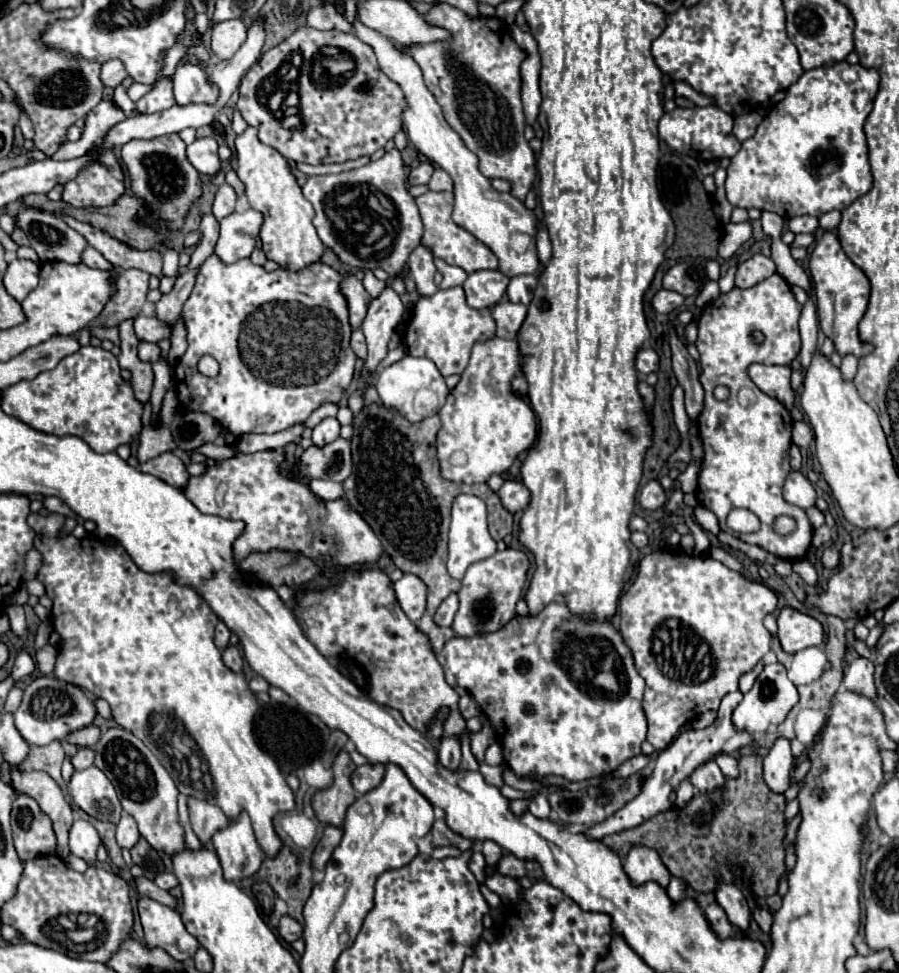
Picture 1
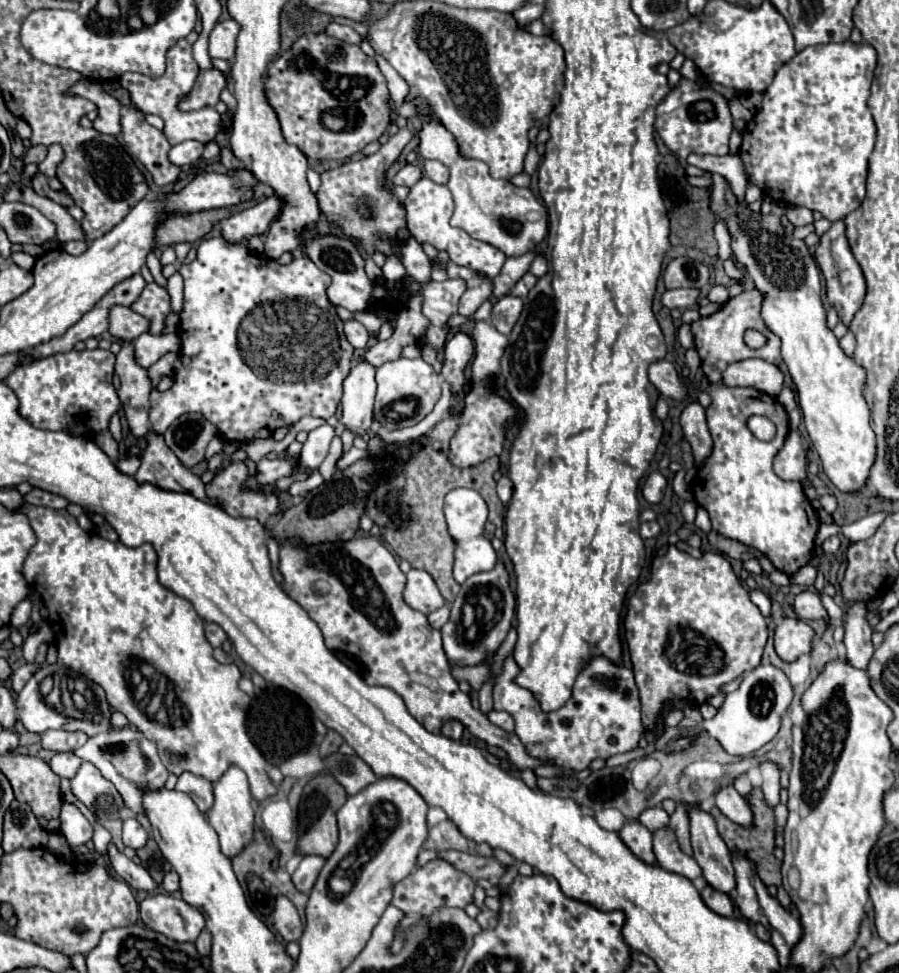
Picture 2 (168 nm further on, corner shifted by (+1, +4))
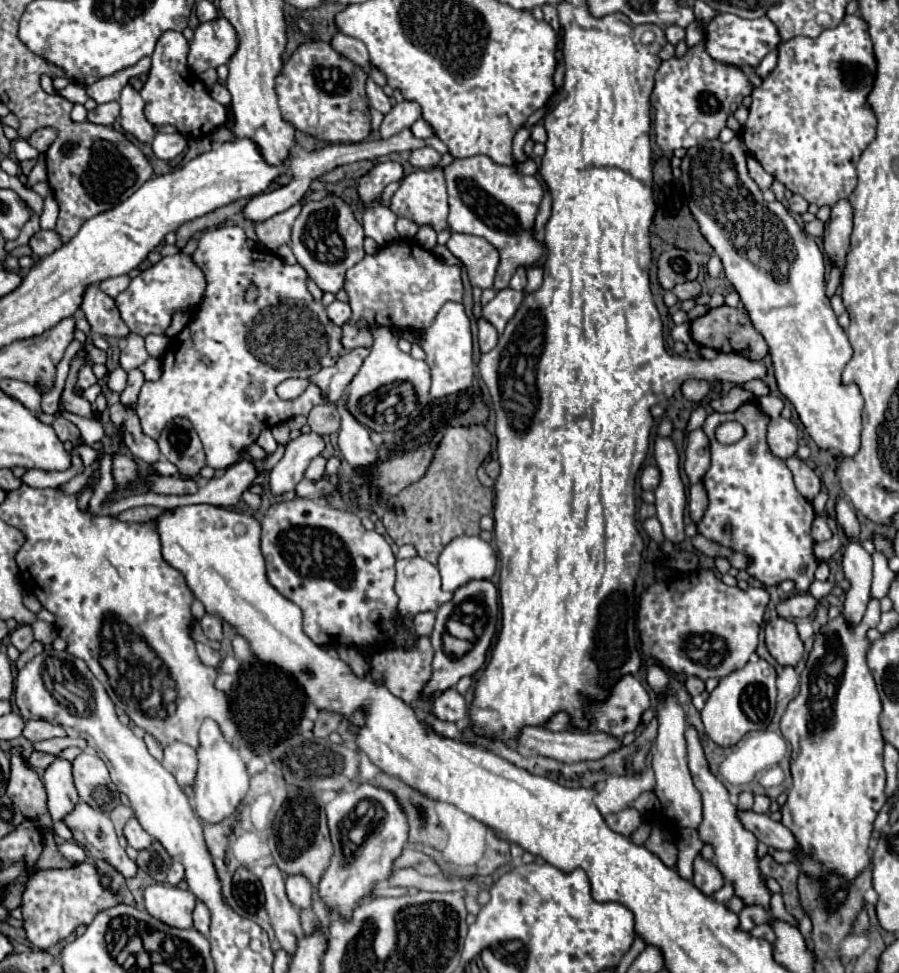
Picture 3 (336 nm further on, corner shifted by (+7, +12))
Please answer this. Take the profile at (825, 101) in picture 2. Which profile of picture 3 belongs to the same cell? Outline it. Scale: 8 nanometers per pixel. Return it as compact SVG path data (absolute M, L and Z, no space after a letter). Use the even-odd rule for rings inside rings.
M846 15L842 19L842 23L834 29L824 29L816 39L808 39L808 37L796 37L792 41L786 41L780 47L778 53L778 65L774 67L774 71L762 81L760 87L754 89L752 93L752 107L750 107L750 115L746 121L746 129L742 131L742 137L750 149L750 155L754 159L760 161L760 165L764 167L764 171L768 171L770 175L774 175L780 183L784 183L792 193L802 195L808 203L816 203L818 207L828 205L832 207L836 201L850 197L850 193L856 187L856 163L862 155L862 151L874 141L876 137L876 115L872 111L872 107L868 105L868 95L874 87L874 75L876 75L876 59L874 59L874 49L872 49L872 39L868 35L868 25L860 15Z

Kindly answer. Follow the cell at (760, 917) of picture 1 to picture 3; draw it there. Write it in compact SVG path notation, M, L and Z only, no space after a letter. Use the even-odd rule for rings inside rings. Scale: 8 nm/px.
M758 925L758 927L754 927L752 931L750 931L754 937L760 937L760 939L766 939L766 941L770 941L770 943L774 943L776 941L776 935L774 935L774 929L770 927L770 925Z

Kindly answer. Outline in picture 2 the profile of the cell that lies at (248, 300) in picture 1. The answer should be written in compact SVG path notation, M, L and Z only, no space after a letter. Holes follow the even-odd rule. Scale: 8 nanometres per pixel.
M210 237L204 239L198 245L198 255L192 263L180 265L180 275L184 277L184 307L180 313L180 325L178 333L182 339L182 367L174 375L174 385L166 393L152 393L150 395L150 425L154 431L164 433L174 419L178 419L184 413L202 413L208 421L212 421L218 427L218 433L222 439L238 439L238 441L250 441L258 437L270 437L274 429L278 427L290 427L304 415L312 417L322 417L330 419L338 403L342 399L342 381L348 375L352 367L352 355L354 347L348 343L344 329L342 329L342 319L336 313L336 307L328 301L326 289L328 283L332 283L332 277L324 271L320 271L308 257L294 257L292 263L288 265L278 265L274 259L268 259L264 255L256 255L246 245L226 245L222 237Z

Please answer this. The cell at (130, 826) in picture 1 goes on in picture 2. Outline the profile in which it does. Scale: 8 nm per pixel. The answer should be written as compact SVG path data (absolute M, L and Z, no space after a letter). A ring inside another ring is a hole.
M130 817L124 821L124 827L122 827L122 841L126 847L132 847L132 849L140 849L144 847L148 835L144 831L144 827L136 821L136 817Z

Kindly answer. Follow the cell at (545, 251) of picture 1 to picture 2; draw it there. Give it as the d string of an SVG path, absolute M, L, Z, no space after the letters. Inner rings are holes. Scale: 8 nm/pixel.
M538 249L534 253L536 253L536 257L534 257L532 265L530 265L530 273L536 275L536 277L542 277L548 271L548 263L546 263L546 257Z

